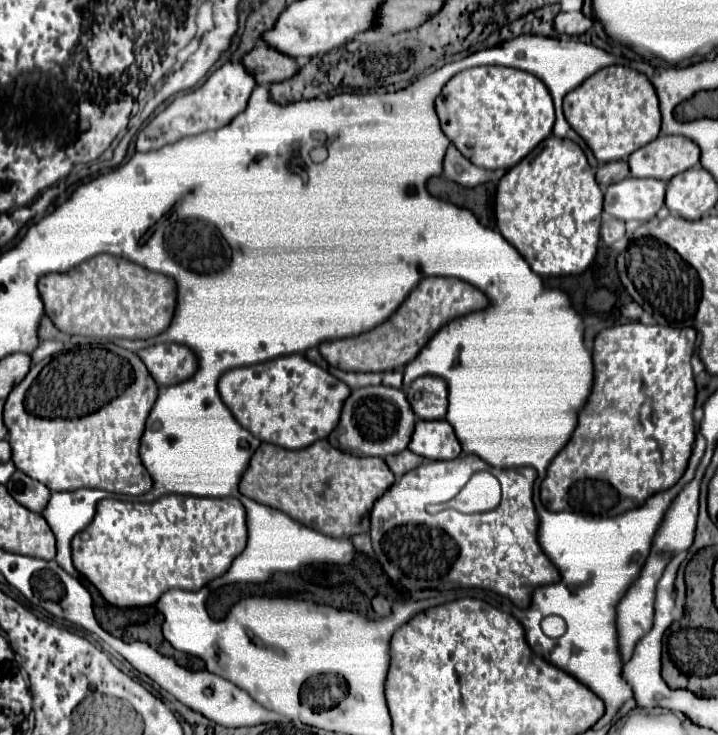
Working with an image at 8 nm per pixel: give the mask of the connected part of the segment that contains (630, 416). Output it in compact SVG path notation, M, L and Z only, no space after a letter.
M626 323L626 325L616 325L616 327L610 327L610 329L604 329L598 333L598 337L594 341L594 353L592 353L594 355L594 387L592 387L592 393L588 397L588 403L584 405L584 409L578 415L578 427L576 427L572 439L554 457L554 461L548 467L548 475L540 485L542 499L544 499L548 509L572 511L572 513L578 513L584 517L616 517L622 511L640 507L646 497L650 497L658 491L666 491L678 483L678 479L684 475L684 471L688 467L688 459L692 455L694 441L696 441L696 421L692 415L694 405L696 405L696 381L694 381L694 373L692 373L692 365L690 365L694 349L696 349L696 331L692 327L678 329L678 327L664 327L664 325Z

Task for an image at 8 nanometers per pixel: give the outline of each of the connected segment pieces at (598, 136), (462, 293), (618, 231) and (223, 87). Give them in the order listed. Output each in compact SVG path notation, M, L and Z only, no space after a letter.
M624 65L604 67L598 73L594 73L592 77L588 77L580 87L570 91L564 97L564 115L566 115L566 121L572 125L572 129L588 143L588 147L592 149L594 157L600 163L626 159L632 151L636 151L636 149L644 147L646 143L650 143L652 139L656 139L660 135L660 119L662 119L654 85L648 81L648 77L644 73L638 73Z
M426 277L398 307L398 311L382 325L358 337L320 343L318 349L320 349L320 355L328 361L328 365L340 367L342 371L366 373L366 371L404 369L428 345L434 333L440 331L452 317L482 311L488 305L490 305L488 297L466 281L452 279L452 277Z
M606 217L604 223L602 223L602 241L606 245L612 245L614 241L618 241L620 237L624 237L626 233L626 225L620 221L620 219L612 219L612 217Z
M224 63L220 69L216 69L204 85L200 85L196 91L190 91L186 95L176 97L162 113L158 113L148 127L144 127L138 133L136 149L138 151L156 151L168 143L180 141L188 135L200 135L204 131L214 131L220 127L226 127L240 111L244 111L248 97L256 89L256 79L244 71L242 63Z

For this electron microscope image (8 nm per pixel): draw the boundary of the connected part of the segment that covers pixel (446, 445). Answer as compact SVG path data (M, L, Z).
M446 419L418 421L408 449L428 459L456 459L462 453L460 441Z

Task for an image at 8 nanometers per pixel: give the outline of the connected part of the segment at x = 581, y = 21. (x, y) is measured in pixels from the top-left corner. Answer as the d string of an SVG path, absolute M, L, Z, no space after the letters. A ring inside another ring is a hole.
M560 13L554 21L554 27L558 33L566 35L582 35L592 27L592 19L584 17L584 13Z

